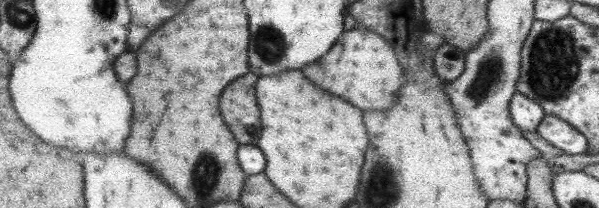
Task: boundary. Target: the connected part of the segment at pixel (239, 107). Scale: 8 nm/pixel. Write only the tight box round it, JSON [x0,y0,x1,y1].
[219,73,261,145]

